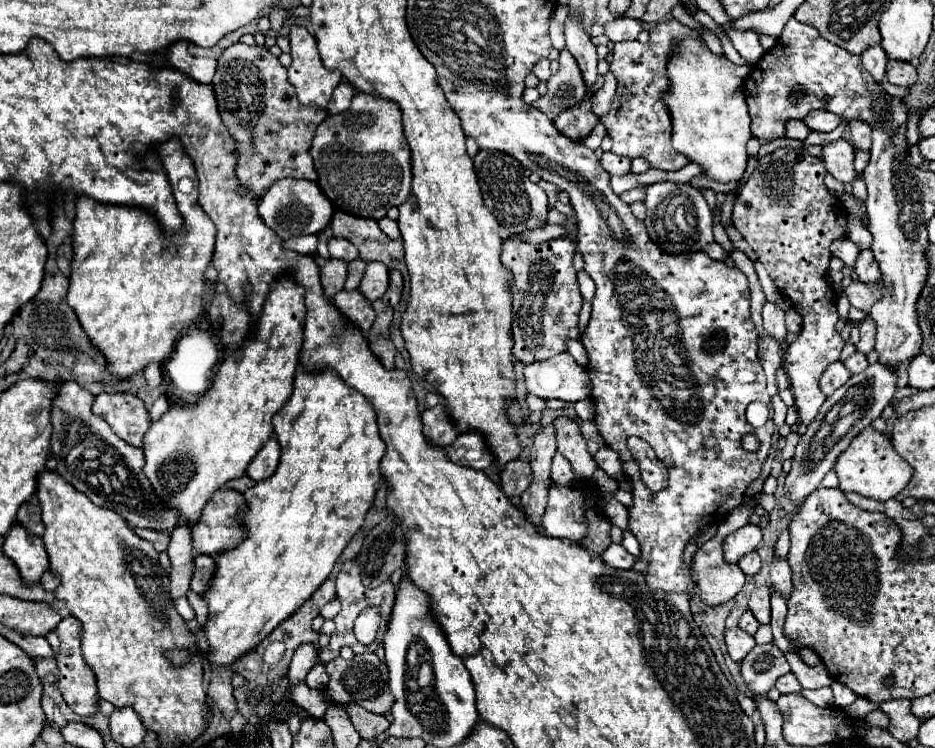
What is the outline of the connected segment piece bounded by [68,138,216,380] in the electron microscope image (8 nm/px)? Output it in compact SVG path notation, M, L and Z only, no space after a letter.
M172 138L158 146L160 160L166 168L168 180L174 190L174 198L180 214L184 216L184 230L172 236L162 236L162 230L152 216L140 208L98 204L90 198L76 200L76 218L74 218L74 240L72 240L72 262L70 262L70 288L68 304L76 312L82 330L88 340L106 358L106 370L118 378L130 378L142 372L148 364L160 364L172 348L176 346L182 332L188 332L196 324L202 312L202 288L204 288L204 270L212 260L216 226L204 214L198 204L198 178L190 156L186 156L178 138Z

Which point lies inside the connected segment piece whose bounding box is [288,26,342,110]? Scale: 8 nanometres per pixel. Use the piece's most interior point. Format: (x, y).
(314, 85)

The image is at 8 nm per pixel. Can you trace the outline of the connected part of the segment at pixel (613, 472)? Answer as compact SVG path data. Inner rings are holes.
M602 446L596 454L594 454L596 464L610 476L610 478L620 478L622 476L622 468L620 468L620 456L616 452L612 452L610 448Z

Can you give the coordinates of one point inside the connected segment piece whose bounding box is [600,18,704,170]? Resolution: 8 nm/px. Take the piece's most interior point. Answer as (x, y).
(639, 122)

